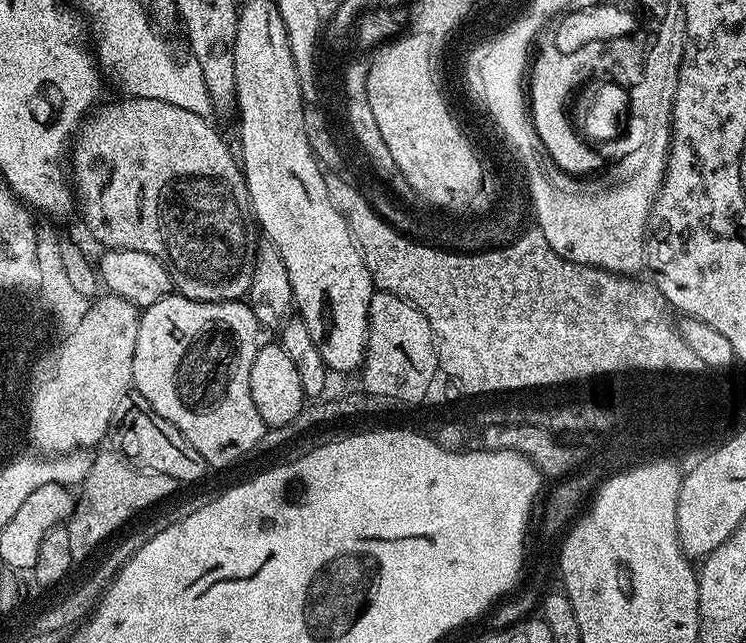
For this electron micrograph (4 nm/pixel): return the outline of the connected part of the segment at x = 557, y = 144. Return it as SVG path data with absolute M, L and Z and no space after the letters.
M548 49L544 51L540 57L535 57L534 71L531 73L528 84L528 100L529 110L531 112L531 120L536 124L536 128L540 129L541 136L547 140L547 144L551 149L551 155L555 157L559 165L566 166L573 175L588 176L595 173L600 164L601 153L594 150L574 128L565 111L566 104L574 91L579 91L582 86L578 78L575 78L575 55L574 53L557 57L558 62L552 62L553 51Z

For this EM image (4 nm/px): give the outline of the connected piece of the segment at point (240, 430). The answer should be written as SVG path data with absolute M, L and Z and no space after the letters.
M169 294L140 312L132 367L135 391L140 392L166 422L173 424L213 469L242 459L266 433L262 414L258 414L258 406L254 406L250 394L250 366L254 366L256 352L262 347L260 334L262 327L252 309L240 300L194 301L179 294Z

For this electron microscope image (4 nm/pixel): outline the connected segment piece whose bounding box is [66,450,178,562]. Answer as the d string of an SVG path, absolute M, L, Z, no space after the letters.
M115 450L99 452L93 455L90 474L86 474L84 483L79 485L72 515L66 521L70 534L70 554L76 562L86 559L111 532L118 531L131 516L146 511L151 504L166 499L178 488L178 482L170 478L170 474L146 472L125 460Z

